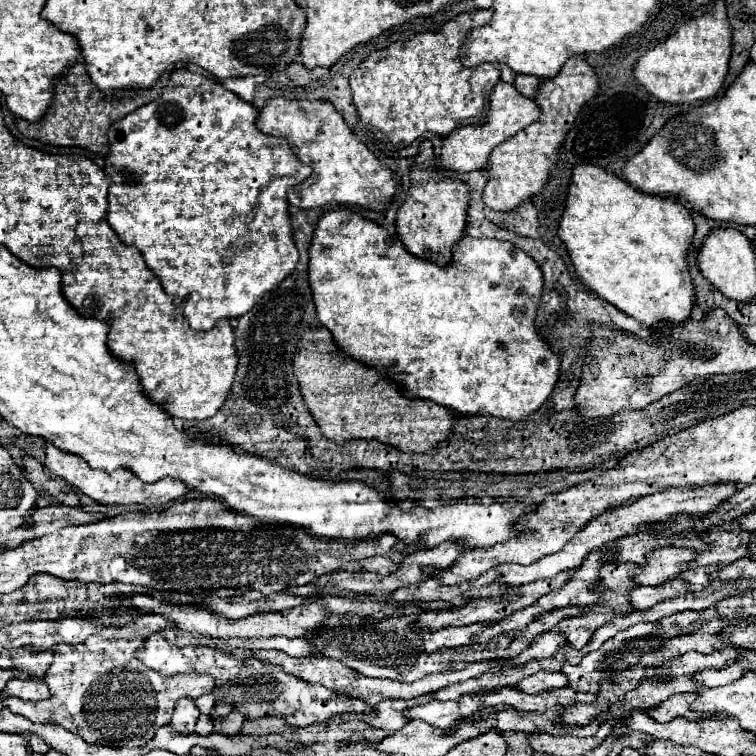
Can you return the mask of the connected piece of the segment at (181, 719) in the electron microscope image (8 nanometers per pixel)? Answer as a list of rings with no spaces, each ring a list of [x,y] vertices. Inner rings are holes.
[[[180,699],[180,703],[176,703],[170,727],[182,733],[194,733],[194,725],[200,717],[200,711],[194,703],[194,699]]]

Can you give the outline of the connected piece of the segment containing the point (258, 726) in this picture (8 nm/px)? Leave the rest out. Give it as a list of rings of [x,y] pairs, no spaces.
[[[260,717],[256,721],[244,721],[240,733],[242,735],[268,735],[268,733],[280,733],[284,735],[286,729],[292,729],[286,725],[286,721],[282,717]]]

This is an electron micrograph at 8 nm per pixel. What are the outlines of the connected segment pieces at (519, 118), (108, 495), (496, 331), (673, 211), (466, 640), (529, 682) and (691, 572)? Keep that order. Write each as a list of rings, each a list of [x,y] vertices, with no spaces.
[[[500,81],[490,95],[490,109],[488,109],[486,119],[478,125],[458,127],[456,131],[452,131],[450,135],[446,135],[442,139],[442,151],[440,151],[442,167],[450,169],[450,171],[460,171],[460,173],[474,171],[474,169],[484,169],[484,165],[488,163],[490,151],[496,145],[500,145],[502,141],[516,135],[520,129],[534,123],[538,119],[538,115],[540,115],[540,107],[536,107],[536,103],[532,99],[518,93],[514,89],[514,85]]]
[[[48,443],[48,449],[46,449],[46,467],[54,475],[58,475],[58,477],[66,479],[70,485],[74,485],[80,493],[84,493],[90,499],[104,503],[104,505],[134,505],[136,503],[136,505],[152,507],[152,505],[166,505],[170,501],[182,499],[188,493],[188,487],[184,487],[184,483],[174,481],[174,479],[162,479],[152,485],[146,485],[126,469],[118,469],[114,473],[104,473],[98,469],[92,469],[92,467],[88,467],[88,463],[84,463],[84,459],[64,453],[64,451],[56,449],[52,443]]]
[[[330,209],[330,211],[324,211],[318,219],[318,225],[312,233],[308,255],[310,255],[308,283],[312,289],[312,299],[318,311],[318,319],[332,333],[336,347],[344,351],[348,357],[356,359],[358,363],[376,369],[376,373],[388,375],[388,379],[392,379],[400,387],[400,391],[404,391],[404,395],[436,401],[438,405],[444,405],[462,415],[492,415],[498,419],[524,419],[526,415],[532,415],[534,411],[538,411],[548,399],[548,395],[552,393],[558,381],[560,359],[556,353],[550,351],[548,343],[540,339],[540,335],[536,335],[536,327],[534,327],[534,317],[536,317],[536,309],[538,309],[542,285],[544,285],[542,271],[532,257],[528,257],[524,251],[520,251],[512,243],[466,235],[454,245],[450,263],[446,267],[438,267],[438,265],[432,265],[430,261],[410,255],[396,235],[390,235],[386,229],[382,229],[374,221],[364,219],[360,213],[354,213],[350,209]]]
[[[576,165],[572,169],[558,237],[566,243],[578,279],[600,299],[606,299],[616,309],[638,319],[642,325],[654,327],[660,323],[684,323],[684,319],[690,317],[694,285],[686,265],[686,251],[694,237],[694,223],[684,205],[642,193],[616,175],[606,173],[602,167]]]
[[[478,623],[478,625],[470,625],[470,627],[446,627],[446,629],[438,629],[436,631],[436,639],[432,641],[424,641],[424,649],[426,651],[436,651],[440,647],[464,647],[464,645],[472,645],[472,635],[480,635],[482,627],[486,627],[486,623]]]
[[[538,671],[534,675],[528,675],[524,679],[520,679],[514,687],[524,691],[524,693],[542,693],[542,691],[552,691],[552,689],[558,689],[558,687],[566,687],[568,679],[564,673],[556,671]]]
[[[694,567],[694,569],[688,569],[688,571],[682,571],[682,579],[690,585],[688,589],[690,591],[702,591],[704,587],[708,587],[710,585],[710,579],[708,579],[708,575],[710,575],[710,571],[712,571],[714,567]]]

